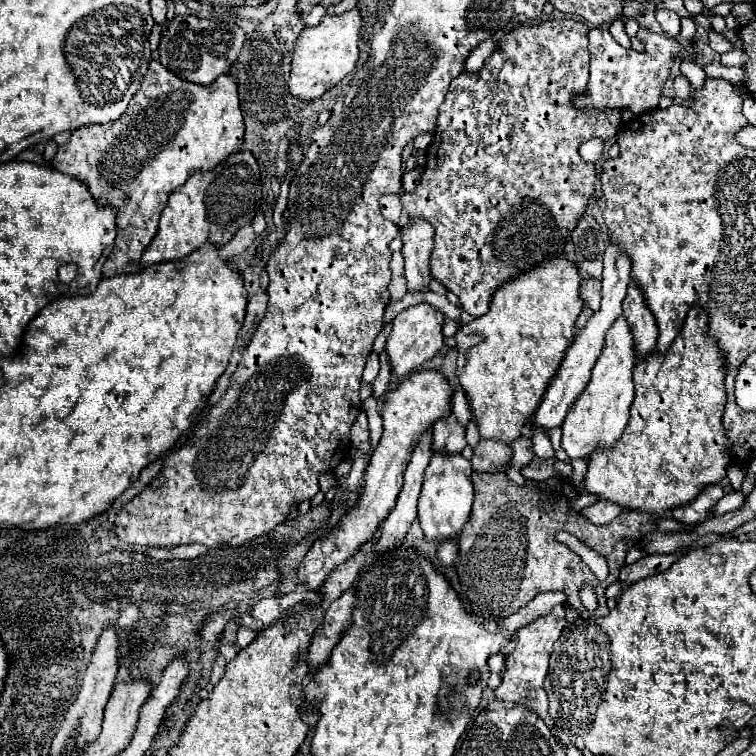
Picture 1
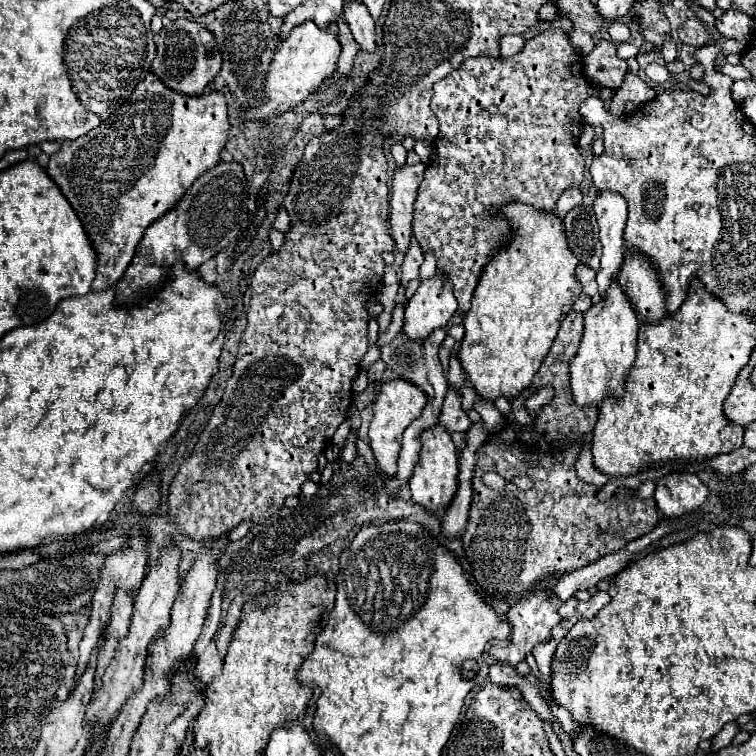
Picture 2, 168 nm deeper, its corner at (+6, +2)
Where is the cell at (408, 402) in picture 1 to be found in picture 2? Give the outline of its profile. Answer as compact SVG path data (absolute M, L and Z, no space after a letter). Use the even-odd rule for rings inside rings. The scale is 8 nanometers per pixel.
M401 378L381 384L379 396L373 402L373 420L369 426L369 444L373 448L373 454L375 454L379 468L385 474L389 474L389 476L395 474L399 450L401 450L401 436L403 436L405 428L411 424L411 420L421 414L421 408L425 408L425 392L421 392L421 388L409 384Z

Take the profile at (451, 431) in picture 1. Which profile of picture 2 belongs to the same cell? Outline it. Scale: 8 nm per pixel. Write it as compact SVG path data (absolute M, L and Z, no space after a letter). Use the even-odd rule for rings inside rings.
M447 390L447 396L445 396L445 402L443 402L443 408L441 408L441 416L439 416L439 422L443 428L447 428L447 432L455 432L455 430L461 430L461 428L471 428L471 418L467 416L467 412L461 408L461 400L459 400L459 392L455 390Z

